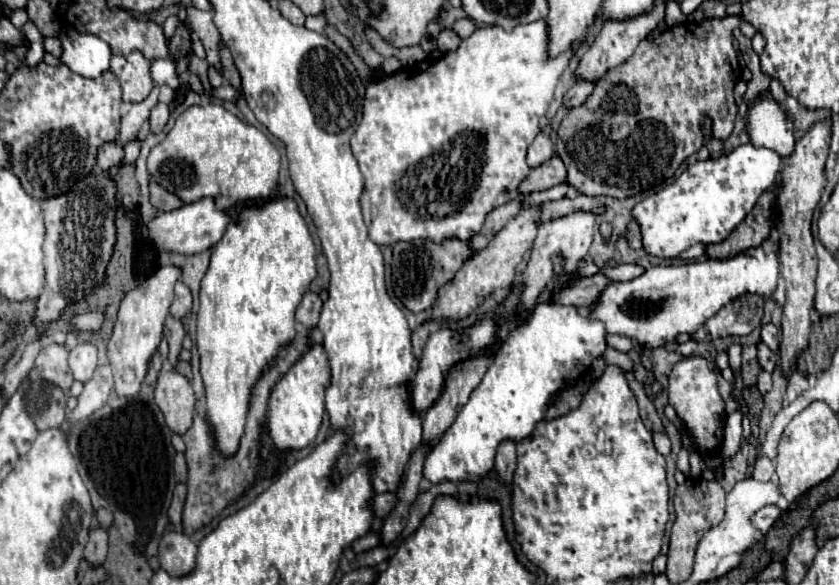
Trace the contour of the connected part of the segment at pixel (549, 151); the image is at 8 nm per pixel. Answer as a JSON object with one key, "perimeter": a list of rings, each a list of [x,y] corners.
{"perimeter":[[[539,133],[539,135],[535,137],[535,141],[533,141],[533,143],[529,145],[529,149],[527,149],[527,165],[529,165],[529,167],[537,167],[539,163],[545,163],[547,159],[551,159],[553,153],[555,153],[553,141],[551,141],[547,135]]]}

